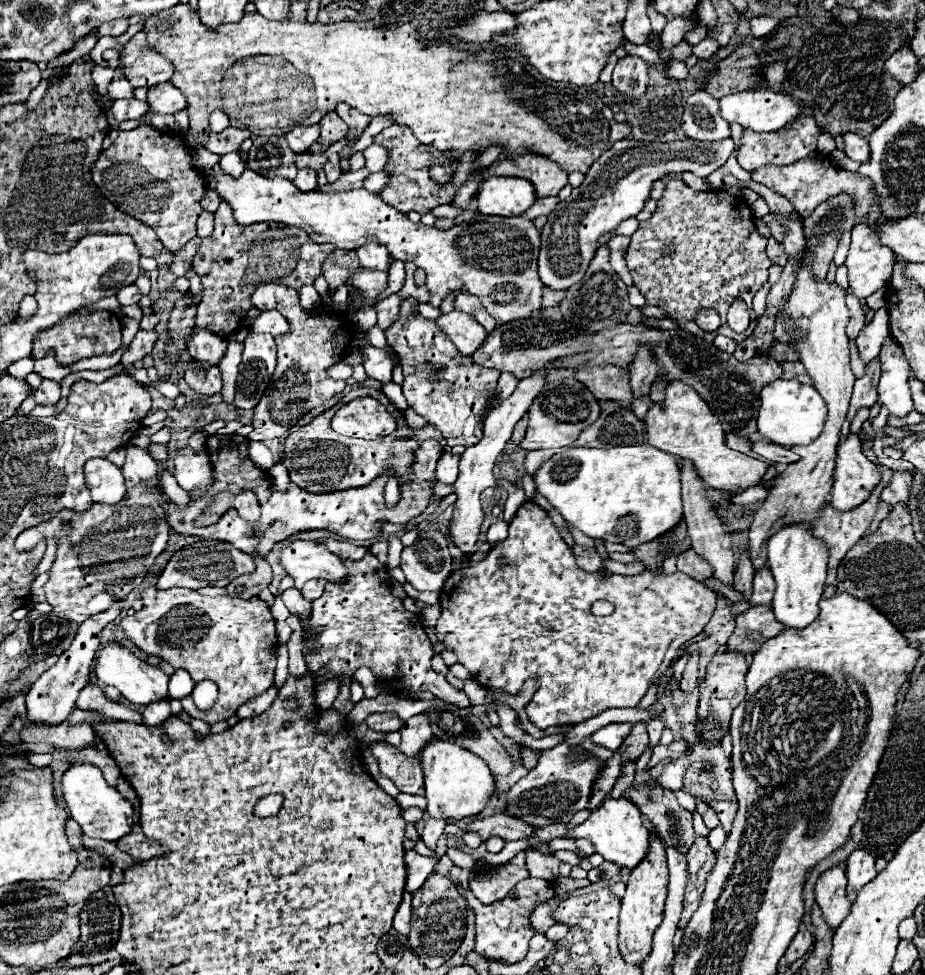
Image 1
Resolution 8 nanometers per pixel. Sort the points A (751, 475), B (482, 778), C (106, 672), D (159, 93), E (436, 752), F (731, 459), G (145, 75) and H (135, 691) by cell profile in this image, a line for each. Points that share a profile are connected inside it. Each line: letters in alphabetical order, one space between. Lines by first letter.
A F
B E
C H
D
G

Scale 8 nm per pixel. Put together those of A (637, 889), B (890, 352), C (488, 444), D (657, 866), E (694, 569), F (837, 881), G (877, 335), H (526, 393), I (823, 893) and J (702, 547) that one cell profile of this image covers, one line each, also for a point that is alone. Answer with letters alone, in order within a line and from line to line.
A D
B
C H
E
F I
G
J

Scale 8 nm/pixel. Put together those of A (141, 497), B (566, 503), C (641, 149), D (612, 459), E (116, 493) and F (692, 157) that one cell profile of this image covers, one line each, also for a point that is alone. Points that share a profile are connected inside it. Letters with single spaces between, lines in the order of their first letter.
A
B D
C F
E

